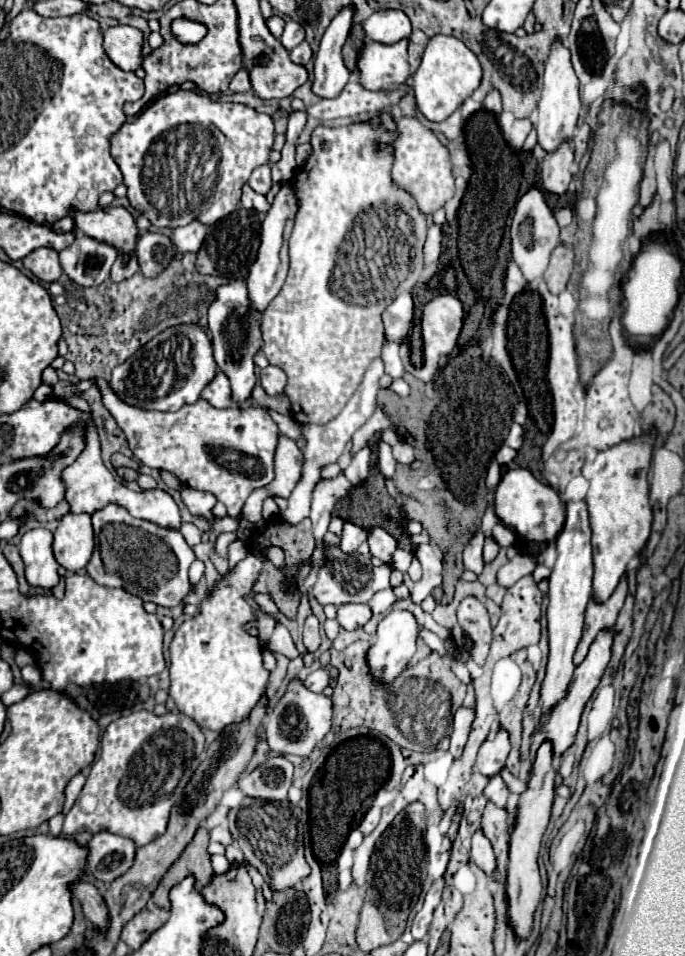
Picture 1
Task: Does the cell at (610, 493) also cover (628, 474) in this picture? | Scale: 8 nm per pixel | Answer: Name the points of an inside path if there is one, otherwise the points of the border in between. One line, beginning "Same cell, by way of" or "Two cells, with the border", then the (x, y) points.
Same cell, by way of (617, 481)

